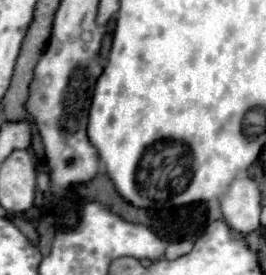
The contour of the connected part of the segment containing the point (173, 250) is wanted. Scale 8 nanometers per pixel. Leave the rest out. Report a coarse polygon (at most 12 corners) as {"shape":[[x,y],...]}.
{"shape":[[174,242],[166,248],[166,258],[178,258],[192,250],[192,242]]}

